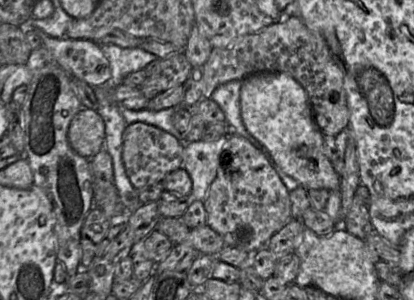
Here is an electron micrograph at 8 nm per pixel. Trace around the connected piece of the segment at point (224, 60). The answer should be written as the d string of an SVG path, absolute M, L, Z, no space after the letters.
M299 17L283 19L253 34L243 36L225 48L213 48L203 67L202 98L211 98L218 86L229 81L242 80L261 72L286 72L306 91L314 120L324 135L335 137L349 125L350 112L342 64L333 55L325 39L312 32Z

